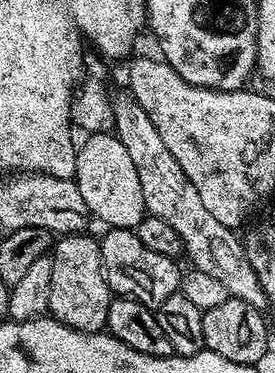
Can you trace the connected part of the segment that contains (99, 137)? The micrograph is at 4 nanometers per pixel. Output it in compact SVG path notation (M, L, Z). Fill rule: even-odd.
M94 132L91 133L84 144L83 142L77 147L76 151L76 172L74 181L79 191L82 193L82 198L86 202L89 213L104 222L106 226L113 229L131 229L134 230L146 216L146 206L140 179L134 167L130 154L121 140L110 132Z

